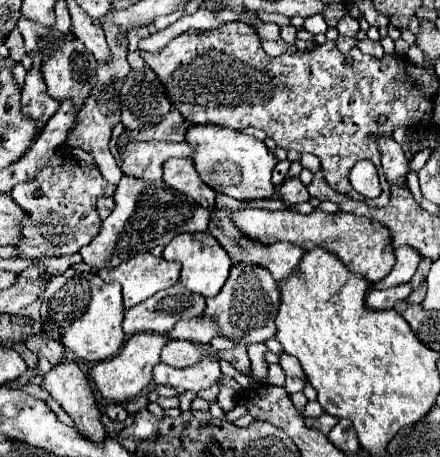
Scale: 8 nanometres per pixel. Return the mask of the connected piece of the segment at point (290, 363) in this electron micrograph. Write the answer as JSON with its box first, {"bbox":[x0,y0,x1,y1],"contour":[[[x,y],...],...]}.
{"bbox":[279,352,307,384],"contour":[[[283,352],[283,354],[279,356],[279,364],[281,364],[281,368],[285,370],[287,376],[299,378],[299,380],[303,380],[303,382],[307,384],[307,376],[305,376],[305,372],[303,372],[303,368],[301,368],[301,364],[299,364],[297,358],[293,358],[293,356],[289,356],[289,354]]]}

